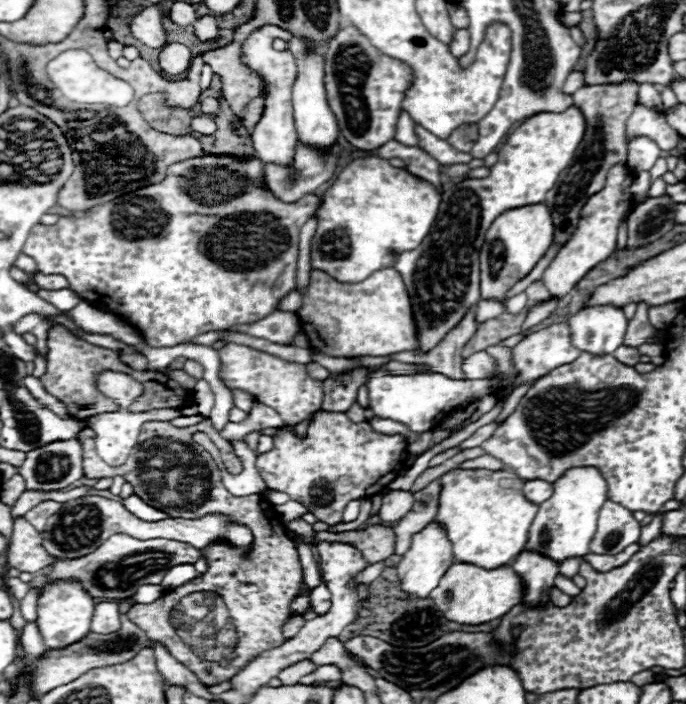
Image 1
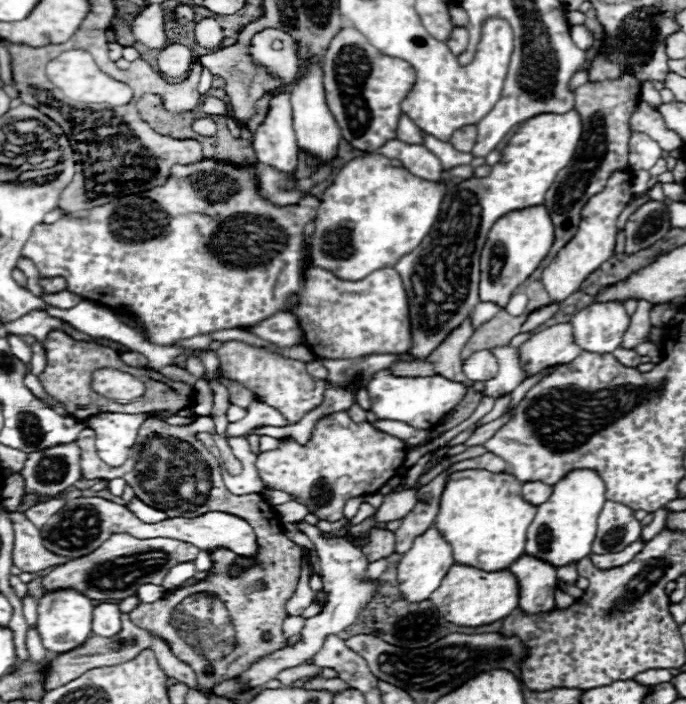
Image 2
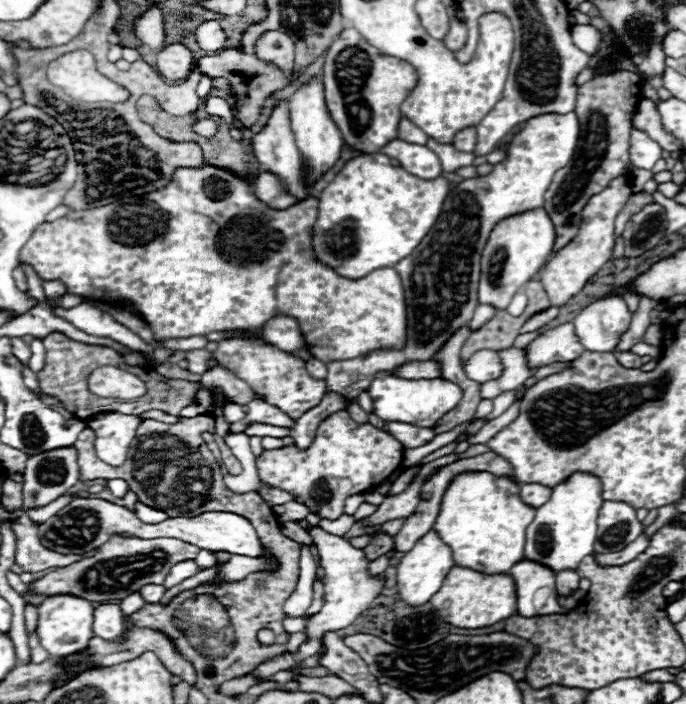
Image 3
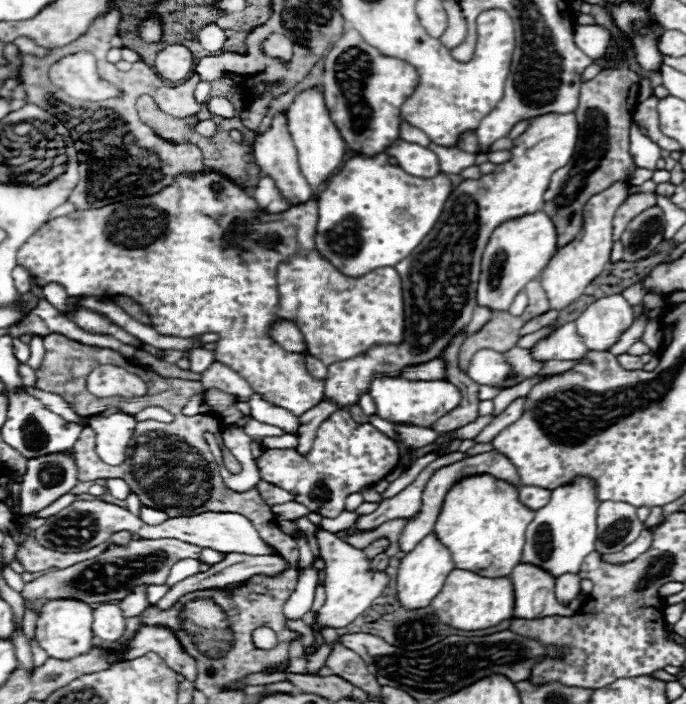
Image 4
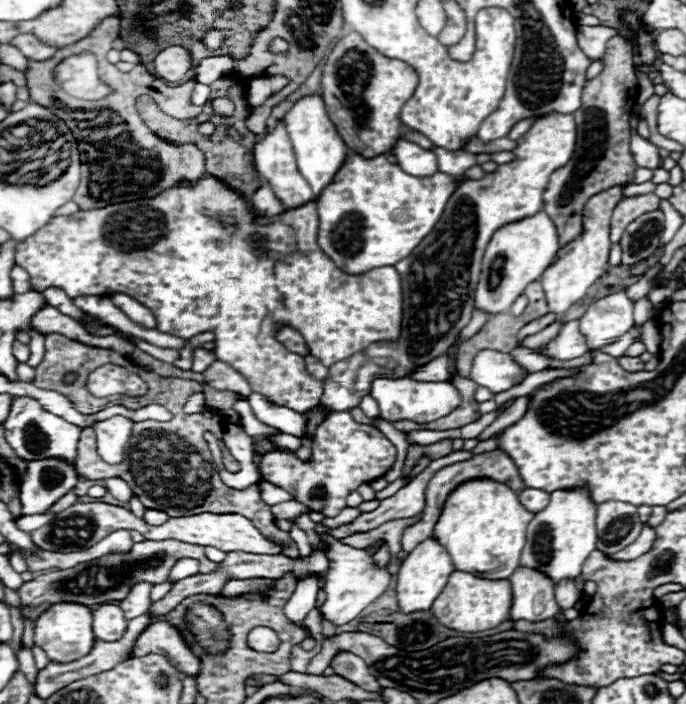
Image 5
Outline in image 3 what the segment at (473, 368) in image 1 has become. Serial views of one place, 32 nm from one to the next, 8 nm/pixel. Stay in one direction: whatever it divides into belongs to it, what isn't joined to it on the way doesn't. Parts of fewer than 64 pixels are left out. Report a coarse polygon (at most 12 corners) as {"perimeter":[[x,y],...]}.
{"perimeter":[[494,350],[472,354],[464,368],[478,384],[498,380],[504,366]]}

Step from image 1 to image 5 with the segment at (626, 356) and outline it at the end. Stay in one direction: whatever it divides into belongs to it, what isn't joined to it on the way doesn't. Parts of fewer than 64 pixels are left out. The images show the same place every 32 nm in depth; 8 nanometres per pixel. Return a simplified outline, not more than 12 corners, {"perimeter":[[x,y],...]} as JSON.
{"perimeter":[[620,358],[618,362],[626,372],[642,372],[640,358]]}

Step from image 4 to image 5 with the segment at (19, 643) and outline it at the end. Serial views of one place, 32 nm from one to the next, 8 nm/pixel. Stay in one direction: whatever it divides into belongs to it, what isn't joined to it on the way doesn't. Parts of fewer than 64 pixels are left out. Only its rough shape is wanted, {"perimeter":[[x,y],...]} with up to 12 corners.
{"perimeter":[[22,648],[18,654],[20,670],[28,680],[36,680],[32,652]]}

